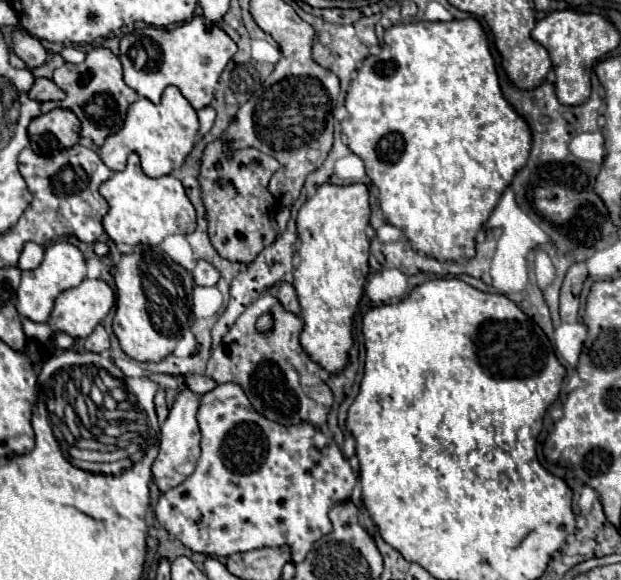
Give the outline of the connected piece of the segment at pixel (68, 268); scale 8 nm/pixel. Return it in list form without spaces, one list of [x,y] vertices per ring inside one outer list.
[[[58,241],[58,243],[48,245],[44,249],[44,261],[32,271],[22,271],[22,283],[18,289],[18,305],[16,305],[18,313],[32,321],[46,323],[52,313],[54,299],[62,291],[80,285],[84,279],[86,279],[86,261],[84,261],[82,251],[76,245],[68,241]]]

